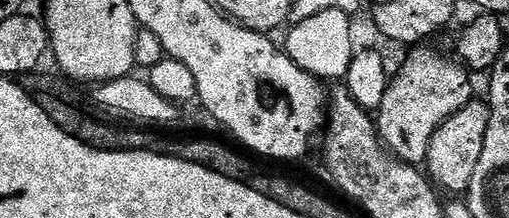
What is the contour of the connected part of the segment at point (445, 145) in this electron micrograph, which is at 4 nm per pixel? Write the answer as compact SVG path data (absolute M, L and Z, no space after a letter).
M474 99L467 107L455 111L431 137L431 147L425 156L427 176L438 190L446 189L449 195L468 194L471 175L479 164L479 155L483 155L483 139L489 126L489 106L484 100Z

